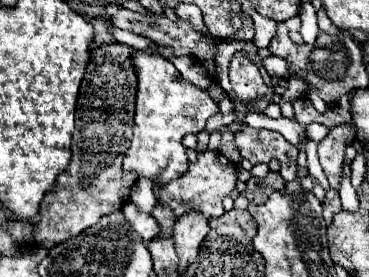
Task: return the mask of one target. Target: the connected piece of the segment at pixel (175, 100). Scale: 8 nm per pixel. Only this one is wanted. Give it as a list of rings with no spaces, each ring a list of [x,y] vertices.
[[[136,50],[132,56],[132,62],[138,72],[136,118],[134,118],[134,138],[132,138],[128,152],[124,154],[122,168],[136,172],[138,178],[148,178],[162,186],[162,184],[168,184],[168,180],[174,180],[176,176],[180,176],[184,172],[184,168],[188,168],[188,158],[186,158],[186,148],[182,146],[182,138],[204,130],[206,120],[210,116],[218,114],[218,104],[212,102],[212,98],[208,94],[204,94],[204,90],[200,90],[194,84],[190,84],[188,80],[184,80],[180,76],[180,72],[174,68],[174,64],[160,54],[148,54],[148,52]]]

